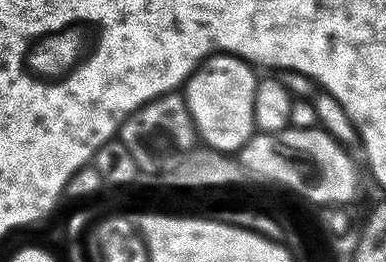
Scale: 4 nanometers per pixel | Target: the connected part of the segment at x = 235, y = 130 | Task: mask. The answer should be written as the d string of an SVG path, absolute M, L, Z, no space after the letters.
M215 54L206 58L204 63L194 70L189 81L183 87L183 97L191 112L193 126L197 129L197 137L202 143L206 142L211 151L229 156L240 151L241 146L255 133L253 117L255 116L255 88L258 75L250 63L243 61L234 54Z

